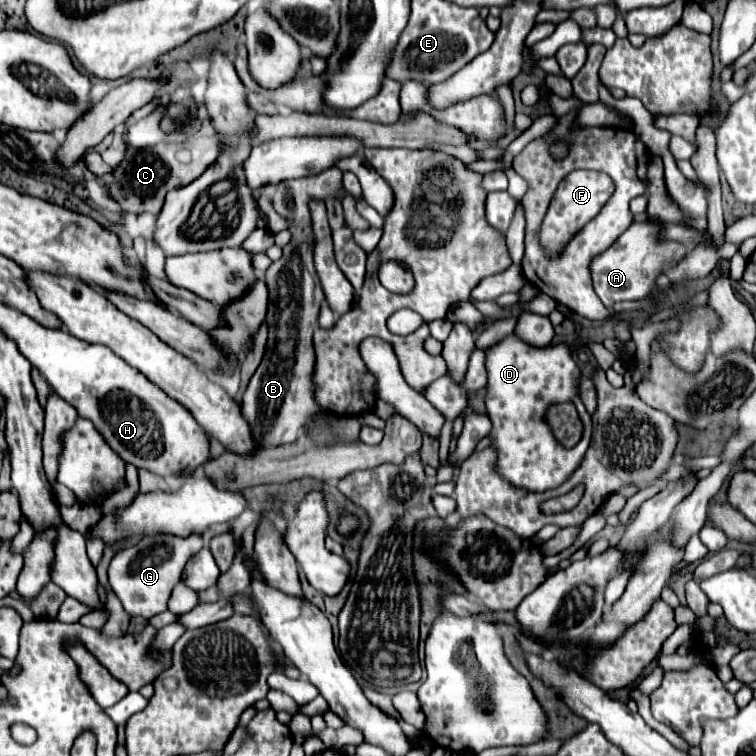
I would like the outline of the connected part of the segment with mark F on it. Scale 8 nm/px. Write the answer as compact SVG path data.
M573 170L569 176L565 176L559 184L559 188L553 194L553 200L549 204L549 210L543 218L543 224L539 228L539 242L547 250L547 254L555 256L561 254L565 244L577 234L579 228L583 228L589 220L597 216L597 212L605 206L609 196L613 194L613 180L605 176L603 172L593 170Z

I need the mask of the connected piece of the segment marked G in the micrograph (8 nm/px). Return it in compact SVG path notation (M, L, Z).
M153 534L143 536L141 542L127 548L115 556L107 570L107 580L115 596L121 600L129 616L143 616L145 620L153 618L167 610L167 600L181 578L181 570L195 552L203 548L203 538L199 534L189 534L185 538L173 534Z

